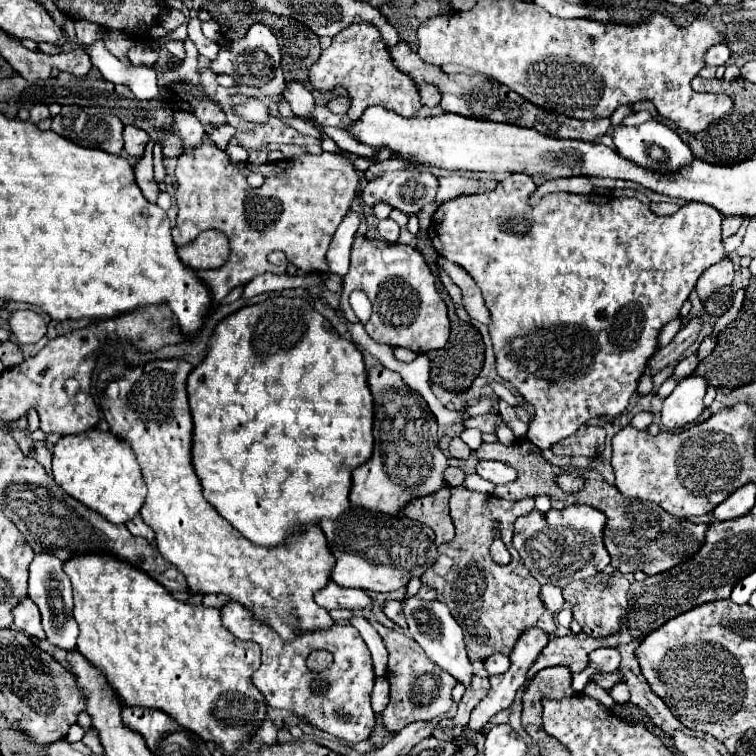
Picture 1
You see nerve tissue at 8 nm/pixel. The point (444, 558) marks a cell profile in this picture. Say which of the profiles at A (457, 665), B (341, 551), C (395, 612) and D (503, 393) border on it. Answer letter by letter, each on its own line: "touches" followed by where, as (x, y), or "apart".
A: touches (459, 625)
B: touches (432, 563)
C: apart
D: apart

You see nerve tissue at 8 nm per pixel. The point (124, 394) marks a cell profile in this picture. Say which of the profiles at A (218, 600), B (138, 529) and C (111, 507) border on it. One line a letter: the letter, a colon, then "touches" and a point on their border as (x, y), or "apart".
A: touches (220, 593)
B: touches (149, 526)
C: touches (137, 463)

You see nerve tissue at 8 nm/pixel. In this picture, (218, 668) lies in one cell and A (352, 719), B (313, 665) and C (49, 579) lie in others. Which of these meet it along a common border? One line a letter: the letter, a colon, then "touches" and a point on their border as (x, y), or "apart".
A: touches (260, 655)
B: apart
C: touches (72, 604)

